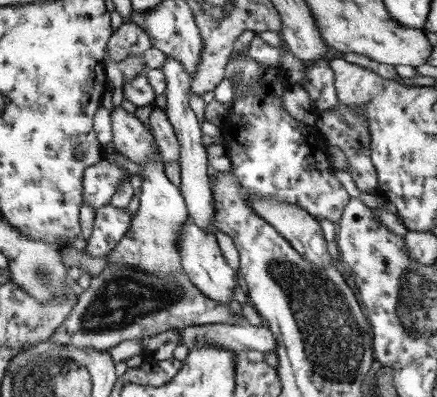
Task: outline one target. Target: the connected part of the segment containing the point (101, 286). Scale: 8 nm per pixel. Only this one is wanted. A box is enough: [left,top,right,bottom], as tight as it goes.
[50,264,246,350]

